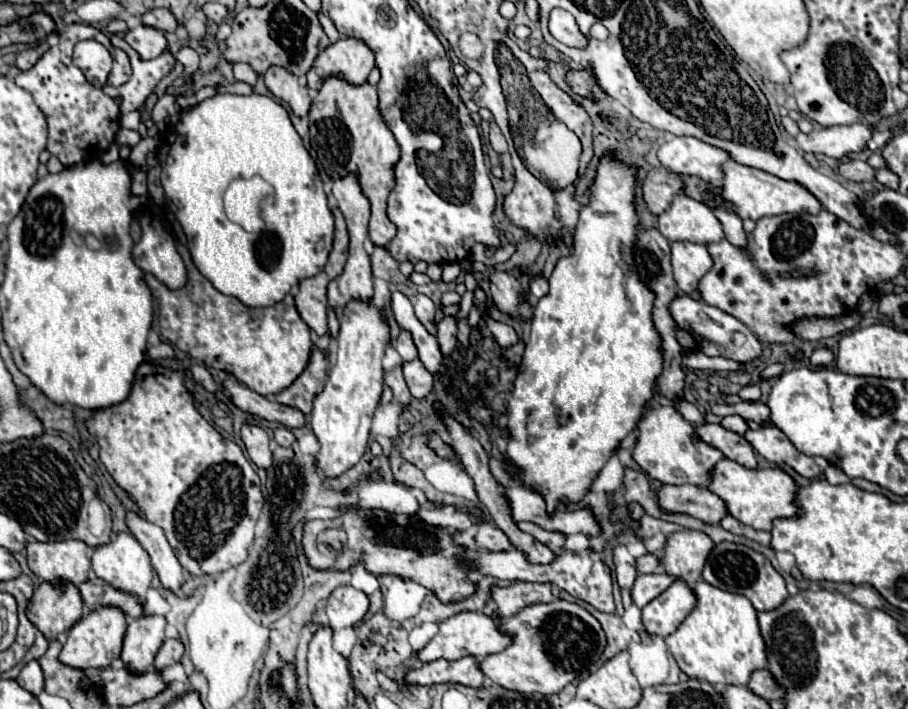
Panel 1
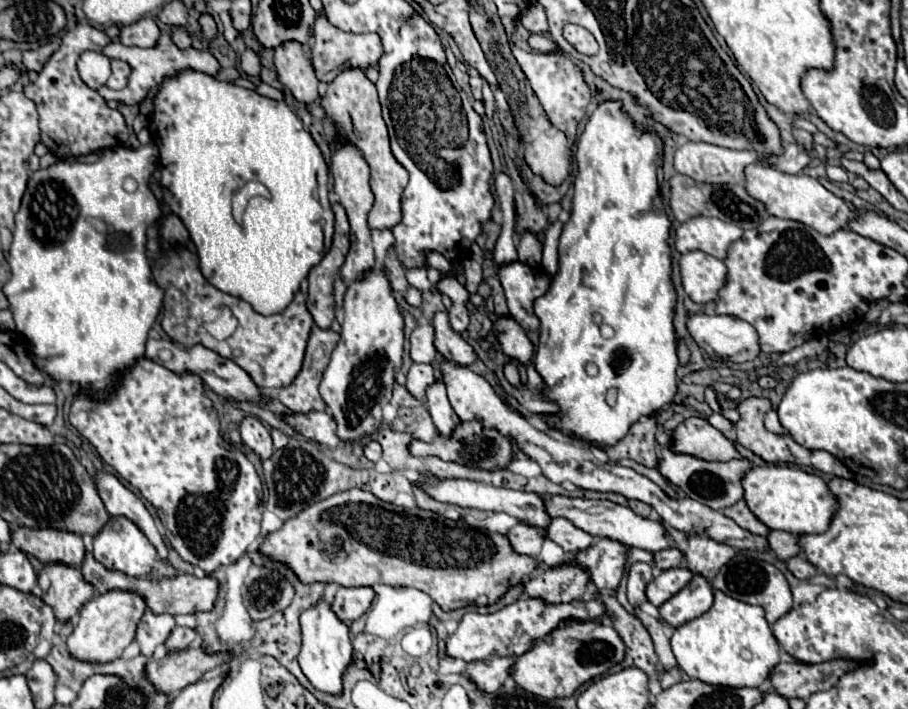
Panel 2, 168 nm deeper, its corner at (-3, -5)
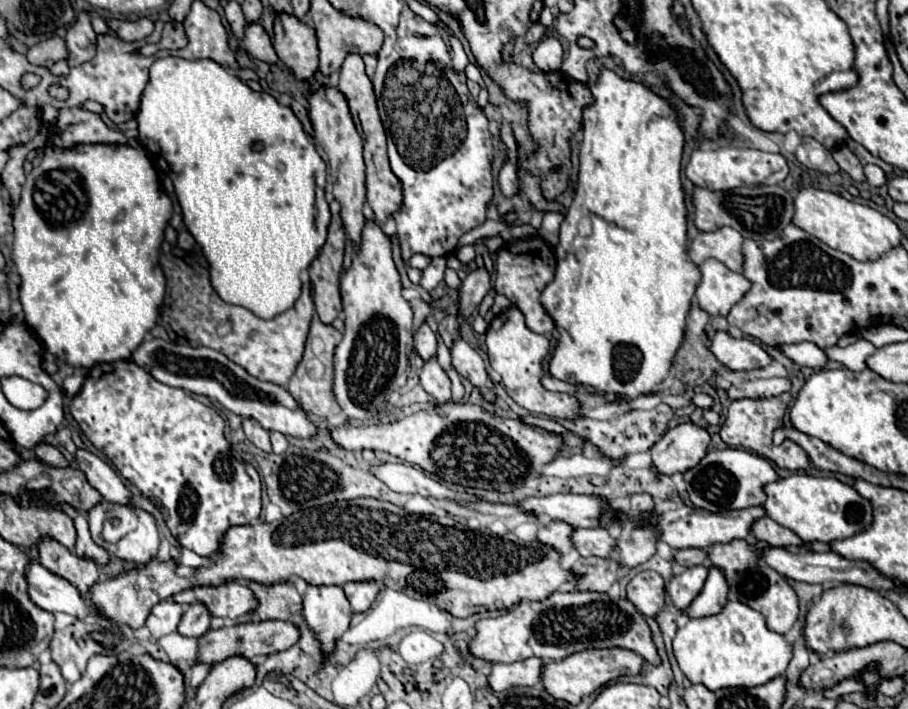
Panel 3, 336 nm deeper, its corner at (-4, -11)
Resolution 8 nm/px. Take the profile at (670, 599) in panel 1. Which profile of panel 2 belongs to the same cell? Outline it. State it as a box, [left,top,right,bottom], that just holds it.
[659,576,713,628]

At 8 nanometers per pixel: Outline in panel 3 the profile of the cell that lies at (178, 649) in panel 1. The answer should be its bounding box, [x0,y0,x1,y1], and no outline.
[178,602,210,638]

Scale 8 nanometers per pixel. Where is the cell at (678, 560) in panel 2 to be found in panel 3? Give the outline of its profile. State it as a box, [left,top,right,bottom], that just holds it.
[674,548,708,566]

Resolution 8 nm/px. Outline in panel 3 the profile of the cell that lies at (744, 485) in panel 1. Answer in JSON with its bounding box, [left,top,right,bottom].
[764,474,872,542]

